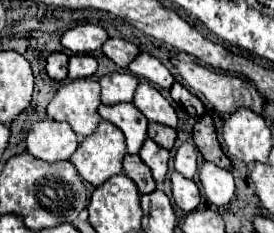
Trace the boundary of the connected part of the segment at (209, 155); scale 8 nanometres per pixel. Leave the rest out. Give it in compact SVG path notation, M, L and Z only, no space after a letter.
M203 116L197 120L195 128L193 128L193 140L199 148L199 152L203 154L203 158L207 162L213 162L215 166L219 168L227 168L231 170L231 160L225 156L225 152L221 150L221 144L217 140L217 132L215 132L215 126L213 126L213 120L211 116Z

